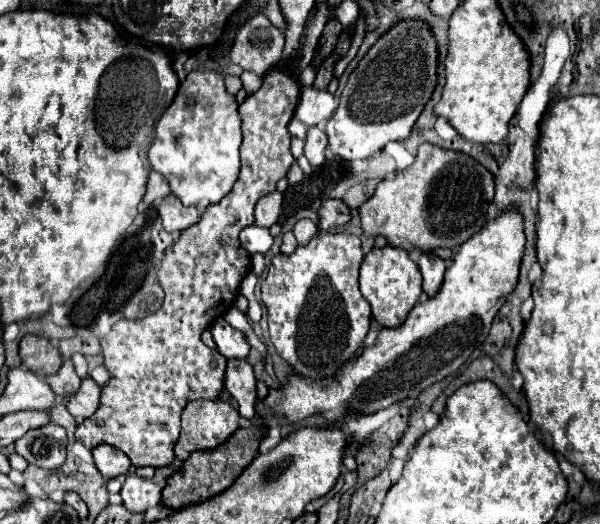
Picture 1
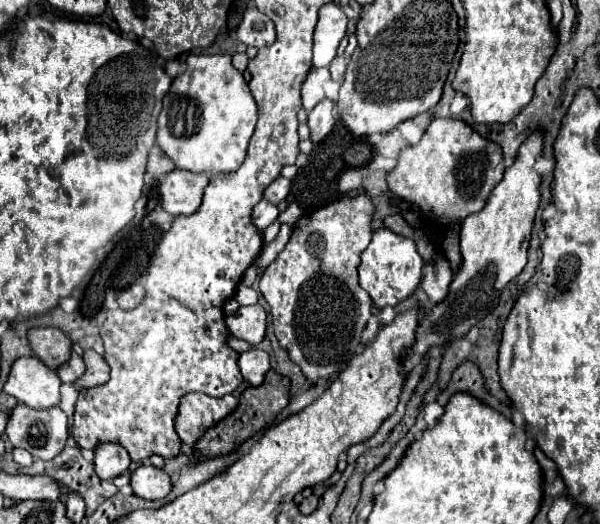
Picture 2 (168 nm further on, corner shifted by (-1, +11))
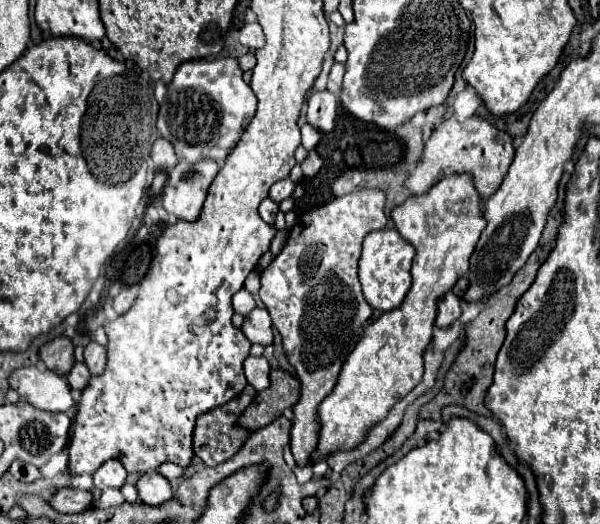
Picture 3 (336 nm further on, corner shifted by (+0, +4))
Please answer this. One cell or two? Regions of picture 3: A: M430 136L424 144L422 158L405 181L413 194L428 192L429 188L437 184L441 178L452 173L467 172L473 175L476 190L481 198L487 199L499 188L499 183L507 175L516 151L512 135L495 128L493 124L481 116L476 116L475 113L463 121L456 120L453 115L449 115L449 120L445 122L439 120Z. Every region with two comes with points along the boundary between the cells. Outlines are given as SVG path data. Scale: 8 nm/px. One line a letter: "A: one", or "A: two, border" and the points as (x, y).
A: one

